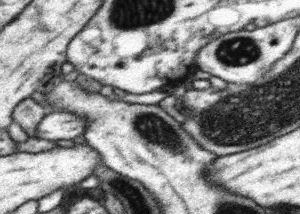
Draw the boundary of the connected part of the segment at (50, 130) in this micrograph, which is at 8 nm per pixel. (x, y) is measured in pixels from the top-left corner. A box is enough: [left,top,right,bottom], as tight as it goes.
[33,111,87,144]

